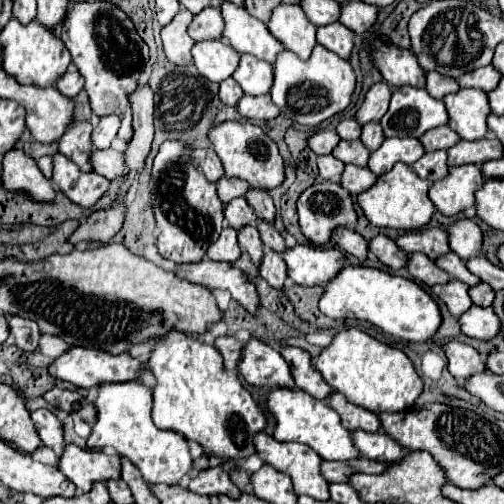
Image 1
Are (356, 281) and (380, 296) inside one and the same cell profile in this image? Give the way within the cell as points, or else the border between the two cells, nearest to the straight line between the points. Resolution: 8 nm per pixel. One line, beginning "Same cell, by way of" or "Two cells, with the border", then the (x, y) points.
Same cell, by way of (370, 289)

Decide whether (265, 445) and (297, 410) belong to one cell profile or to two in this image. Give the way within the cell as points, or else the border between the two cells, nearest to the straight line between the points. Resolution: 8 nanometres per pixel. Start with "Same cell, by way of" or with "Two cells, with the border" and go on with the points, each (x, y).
Two cells, with the border (273, 437), (278, 441), (293, 441), (296, 443), (303, 443), (304, 445), (308, 445), (310, 449), (313, 449), (321, 457), (321, 460)

